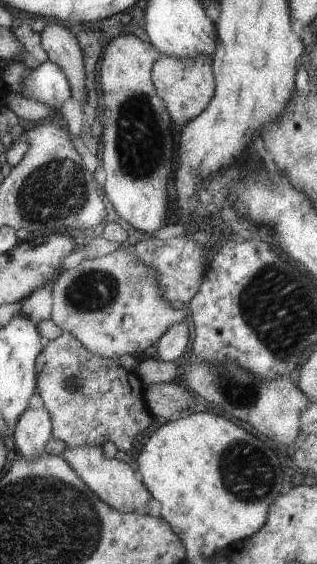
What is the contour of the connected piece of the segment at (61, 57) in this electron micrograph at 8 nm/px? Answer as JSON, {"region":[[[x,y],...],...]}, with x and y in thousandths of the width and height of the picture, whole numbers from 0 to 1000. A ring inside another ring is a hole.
{"region":[[[139,41],[126,51],[126,83],[142,90],[148,106],[167,108],[218,147],[221,172],[262,179],[268,144],[262,144],[262,113],[256,89],[218,50],[174,41]]]}

